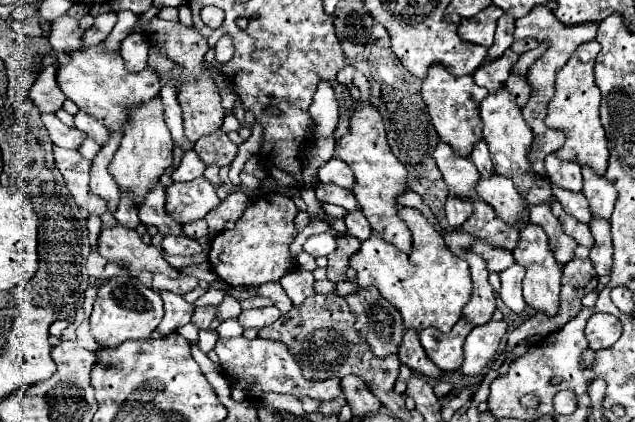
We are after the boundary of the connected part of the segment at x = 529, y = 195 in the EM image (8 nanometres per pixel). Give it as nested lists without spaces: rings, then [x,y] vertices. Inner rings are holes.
[[[501,86],[495,94],[489,94],[481,102],[479,112],[481,112],[481,120],[483,120],[483,138],[487,140],[495,172],[501,176],[509,176],[515,182],[515,188],[519,190],[519,194],[523,194],[523,198],[527,198],[529,204],[535,204],[535,202],[549,204],[549,200],[551,200],[549,182],[543,182],[543,180],[539,180],[539,176],[531,174],[531,166],[527,162],[527,154],[529,154],[531,142],[533,142],[531,128],[523,120],[521,108],[513,102],[513,96],[507,90],[507,86]]]

